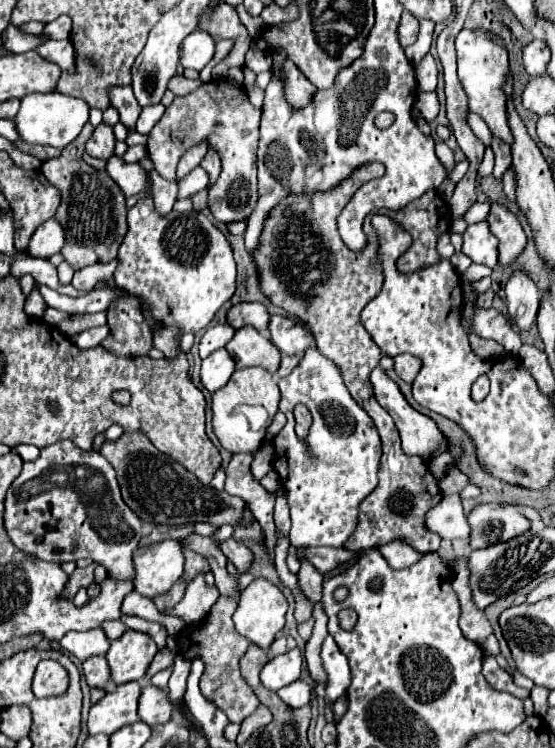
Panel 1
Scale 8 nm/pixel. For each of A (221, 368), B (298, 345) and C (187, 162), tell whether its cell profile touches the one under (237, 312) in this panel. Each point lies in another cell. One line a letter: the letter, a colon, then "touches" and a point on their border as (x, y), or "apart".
A: apart
B: touches (268, 323)
C: apart

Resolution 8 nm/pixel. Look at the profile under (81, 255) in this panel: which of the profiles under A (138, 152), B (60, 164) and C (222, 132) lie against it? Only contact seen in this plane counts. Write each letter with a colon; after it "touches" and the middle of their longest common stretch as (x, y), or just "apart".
A: apart
B: touches (85, 246)
C: apart

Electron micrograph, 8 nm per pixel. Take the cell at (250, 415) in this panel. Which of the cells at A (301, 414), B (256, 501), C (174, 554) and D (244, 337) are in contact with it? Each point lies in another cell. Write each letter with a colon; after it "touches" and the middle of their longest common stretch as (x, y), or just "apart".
A: apart
B: touches (243, 452)
C: apart
D: touches (258, 366)

